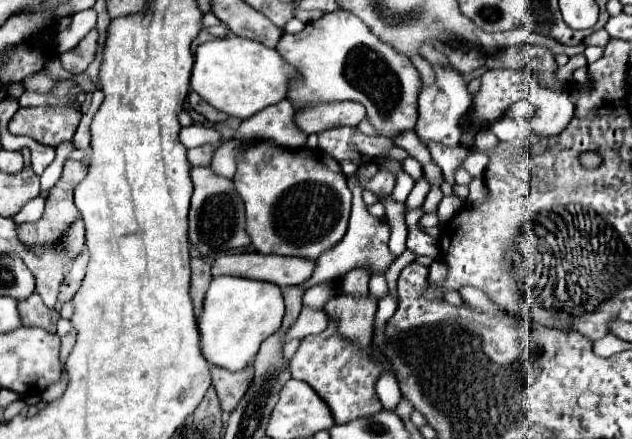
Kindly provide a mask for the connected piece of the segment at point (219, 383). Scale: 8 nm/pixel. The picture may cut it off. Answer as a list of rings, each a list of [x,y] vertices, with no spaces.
[[[210,364],[210,370],[212,370],[212,384],[218,392],[222,412],[232,412],[252,382],[252,374],[254,374],[252,366],[248,364],[238,372],[230,372]]]

